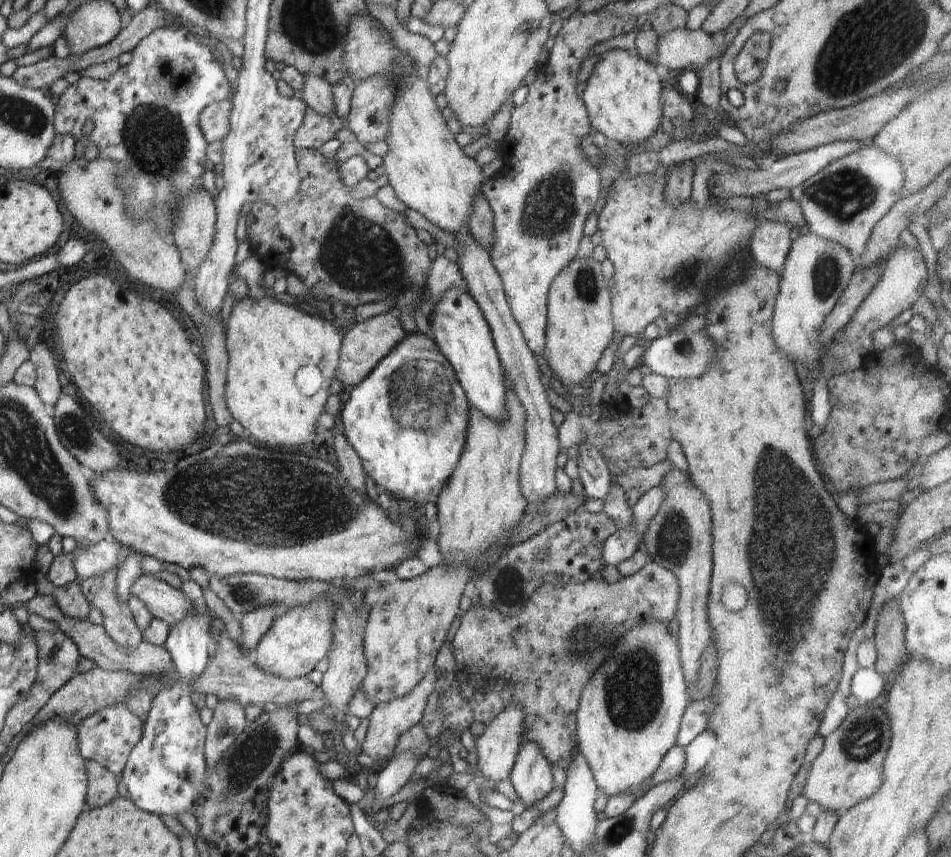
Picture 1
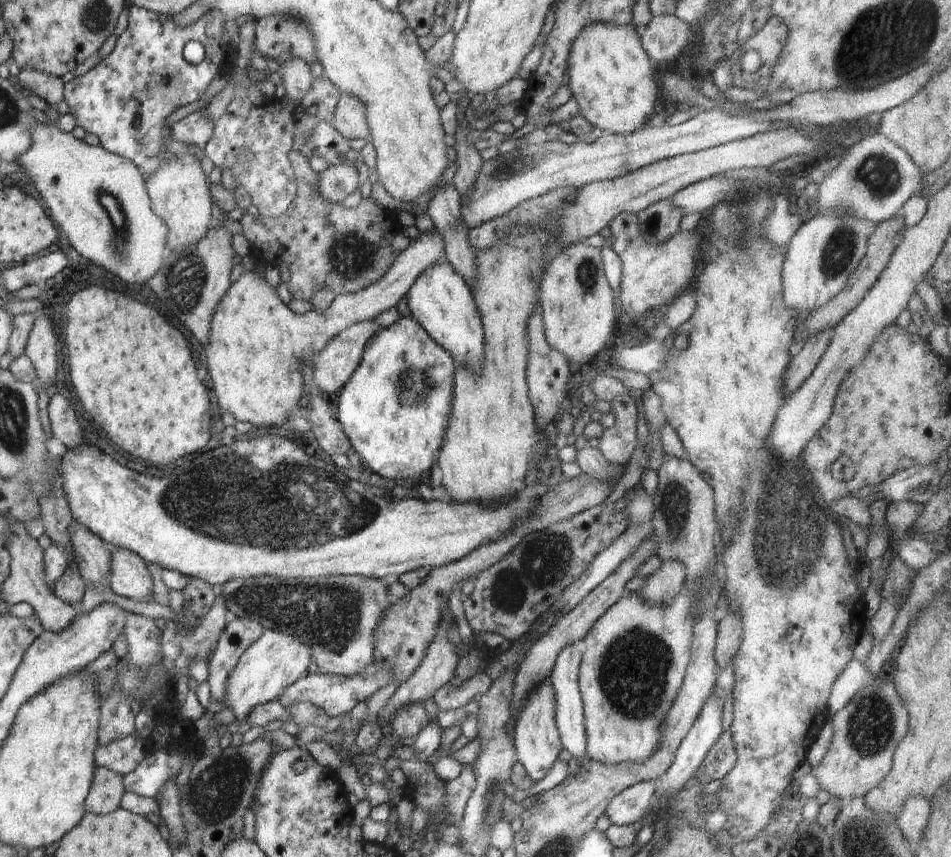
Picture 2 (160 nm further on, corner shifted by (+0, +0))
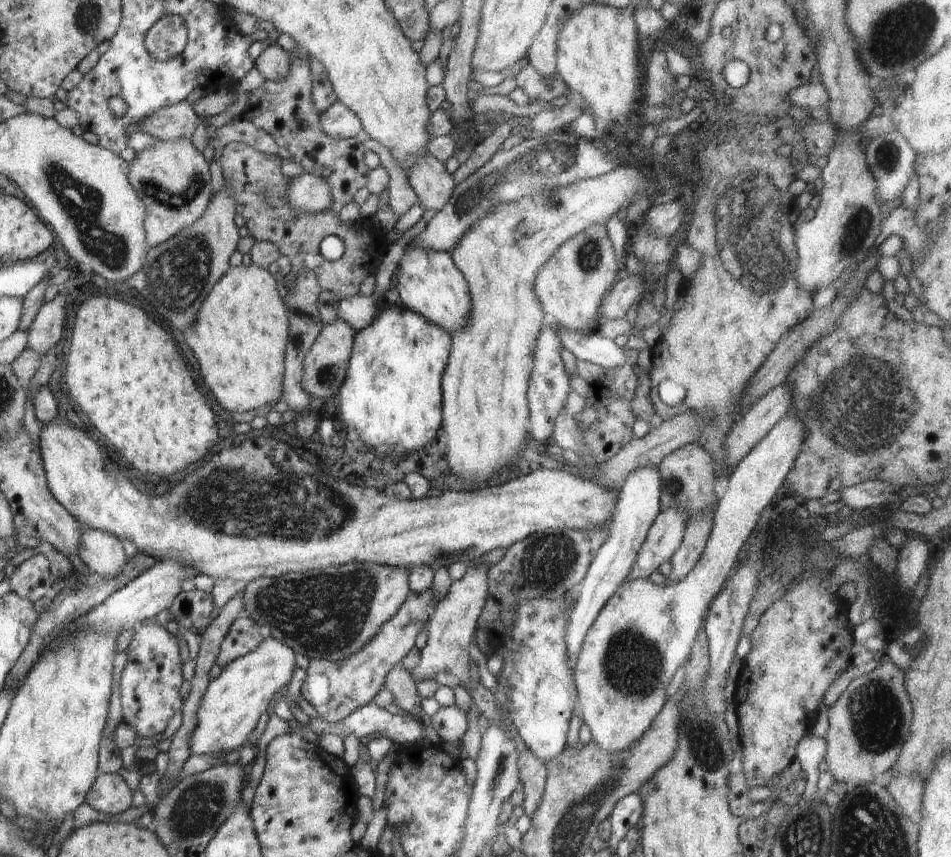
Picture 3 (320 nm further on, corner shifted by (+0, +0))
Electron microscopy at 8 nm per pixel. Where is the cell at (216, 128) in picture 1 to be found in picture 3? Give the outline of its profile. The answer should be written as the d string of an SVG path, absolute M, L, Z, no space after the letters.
M187 101L158 109L149 118L142 119L140 130L156 139L173 141L190 139L197 125L197 116Z

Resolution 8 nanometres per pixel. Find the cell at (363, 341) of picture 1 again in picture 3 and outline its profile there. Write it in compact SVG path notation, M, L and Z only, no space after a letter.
M340 318L334 320L332 324L323 325L322 332L306 353L302 365L302 386L310 397L329 399L342 386L355 334L355 330Z

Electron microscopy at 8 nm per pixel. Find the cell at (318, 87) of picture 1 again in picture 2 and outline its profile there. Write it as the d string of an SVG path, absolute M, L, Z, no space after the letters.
M294 57L281 64L281 83L285 94L291 99L301 101L308 92L314 78L310 72L309 64L301 58Z

